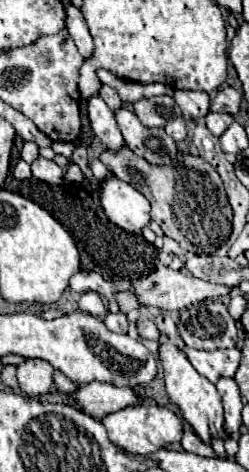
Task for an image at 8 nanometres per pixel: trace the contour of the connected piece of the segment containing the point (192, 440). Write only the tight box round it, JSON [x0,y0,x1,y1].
[182,430,214,456]

